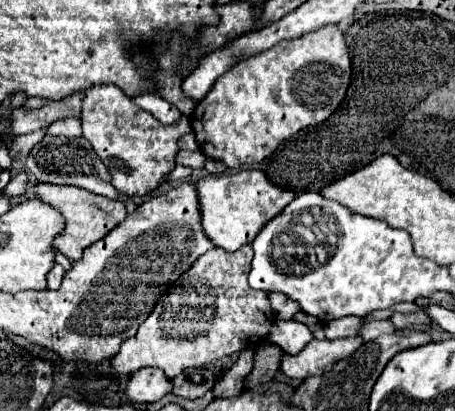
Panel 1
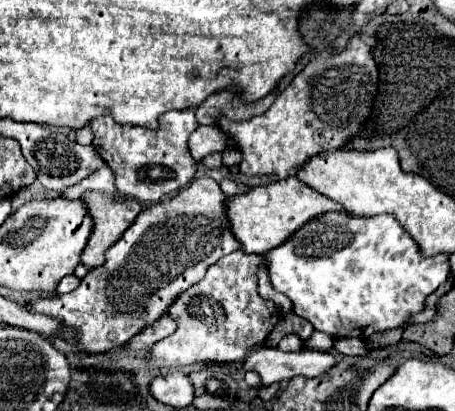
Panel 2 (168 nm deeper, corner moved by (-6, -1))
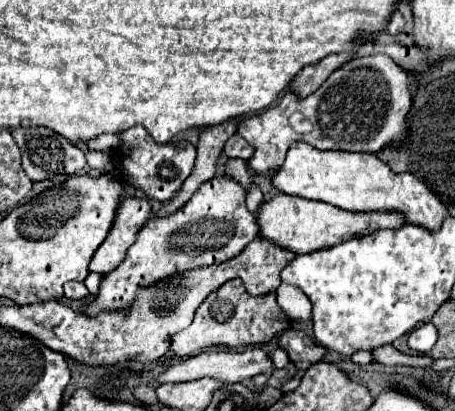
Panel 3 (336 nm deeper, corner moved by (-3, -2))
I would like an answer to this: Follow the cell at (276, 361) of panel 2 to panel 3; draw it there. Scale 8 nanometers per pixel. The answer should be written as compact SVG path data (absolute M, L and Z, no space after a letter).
M246 349L242 353L234 353L234 351L206 351L200 353L196 357L184 359L172 367L166 369L166 373L162 373L156 381L158 383L180 383L180 381L194 381L194 379L202 379L202 377L212 377L218 379L222 383L238 383L238 381L248 381L254 375L260 373L270 373L274 371L274 363L268 357L268 353L264 349Z

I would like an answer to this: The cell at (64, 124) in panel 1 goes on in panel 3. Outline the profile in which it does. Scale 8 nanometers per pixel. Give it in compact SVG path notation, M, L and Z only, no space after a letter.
M98 135L92 141L86 141L88 149L96 149L96 151L112 151L118 145L118 137L116 135Z

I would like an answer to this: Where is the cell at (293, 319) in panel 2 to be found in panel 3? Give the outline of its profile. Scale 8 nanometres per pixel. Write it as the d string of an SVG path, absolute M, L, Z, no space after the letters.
M286 329L286 331L282 331L282 333L278 335L278 345L280 345L282 349L286 349L288 355L290 355L290 359L296 361L296 365L300 367L298 377L282 387L282 391L286 393L286 391L292 391L292 389L298 387L300 377L304 375L304 371L308 369L308 365L318 363L318 361L322 359L324 347L318 345L318 343L314 343L304 331L296 331L296 329Z

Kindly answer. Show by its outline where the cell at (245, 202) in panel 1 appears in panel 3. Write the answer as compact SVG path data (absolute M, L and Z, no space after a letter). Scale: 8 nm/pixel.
M278 193L274 199L264 201L256 211L256 221L260 227L260 239L290 249L292 253L310 253L316 249L338 245L352 237L368 235L378 229L398 229L400 225L404 225L400 213L352 213L324 201L312 201L284 193Z

